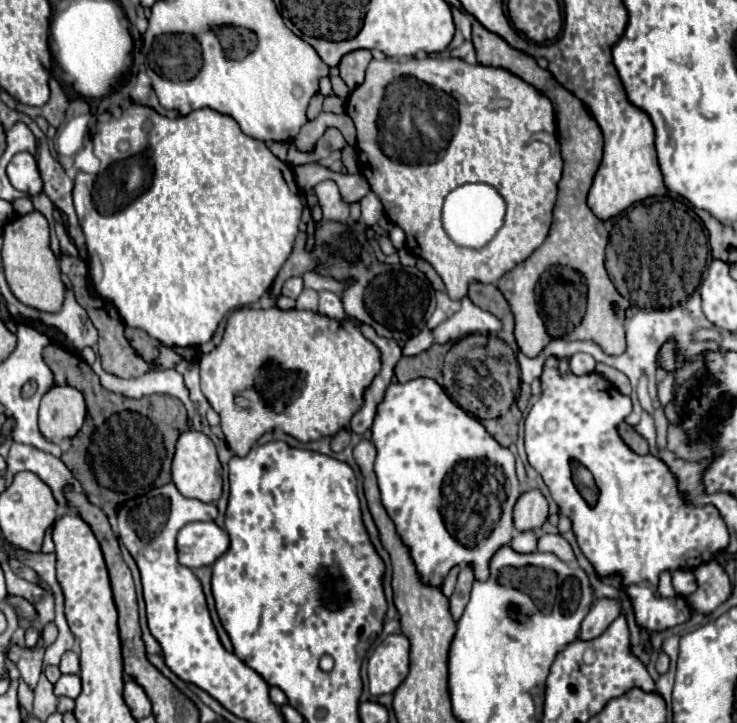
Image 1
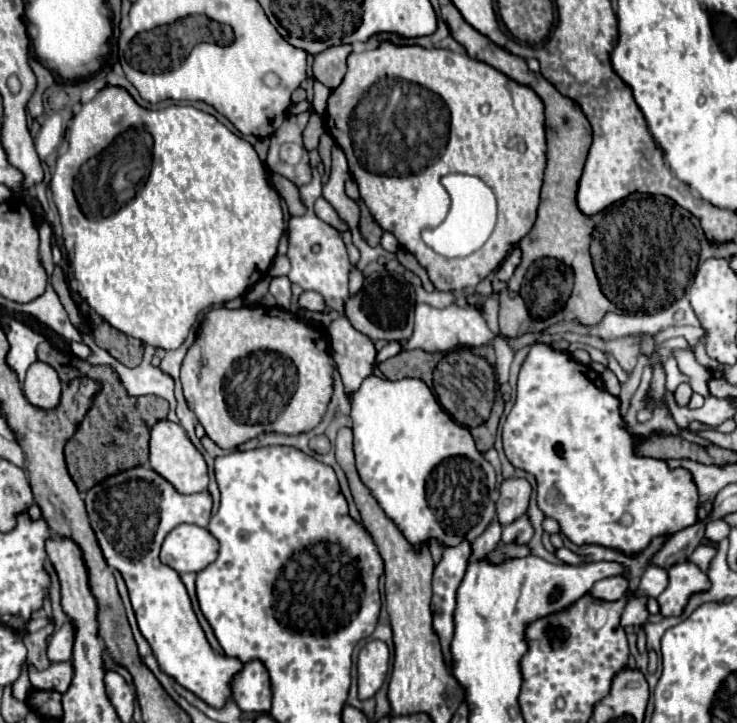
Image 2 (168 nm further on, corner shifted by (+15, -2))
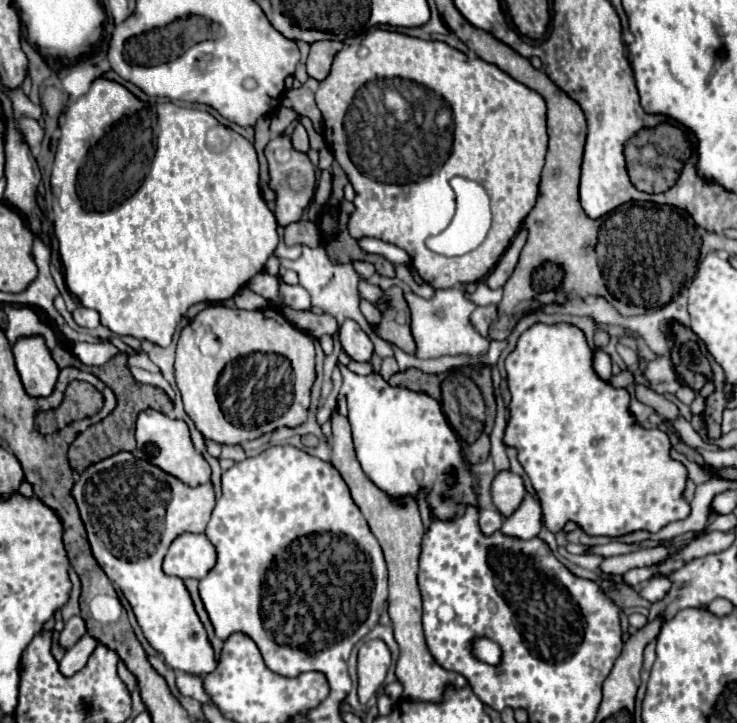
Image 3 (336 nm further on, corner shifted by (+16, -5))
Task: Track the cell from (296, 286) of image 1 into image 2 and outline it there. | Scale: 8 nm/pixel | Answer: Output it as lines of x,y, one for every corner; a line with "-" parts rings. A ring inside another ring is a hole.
273,277
269,283
269,293
275,297
277,307
289,309
289,305
291,305
291,281
287,277

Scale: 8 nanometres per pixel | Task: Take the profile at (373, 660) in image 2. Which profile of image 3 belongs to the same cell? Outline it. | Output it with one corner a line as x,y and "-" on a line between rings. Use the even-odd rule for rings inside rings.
368,640
358,650
358,698
366,704
384,684
390,666
390,650
382,640

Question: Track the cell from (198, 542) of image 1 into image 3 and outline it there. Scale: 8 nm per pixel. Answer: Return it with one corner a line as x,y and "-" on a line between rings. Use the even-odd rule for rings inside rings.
180,534
164,558
164,572
178,578
204,578
216,564
216,548
206,534

